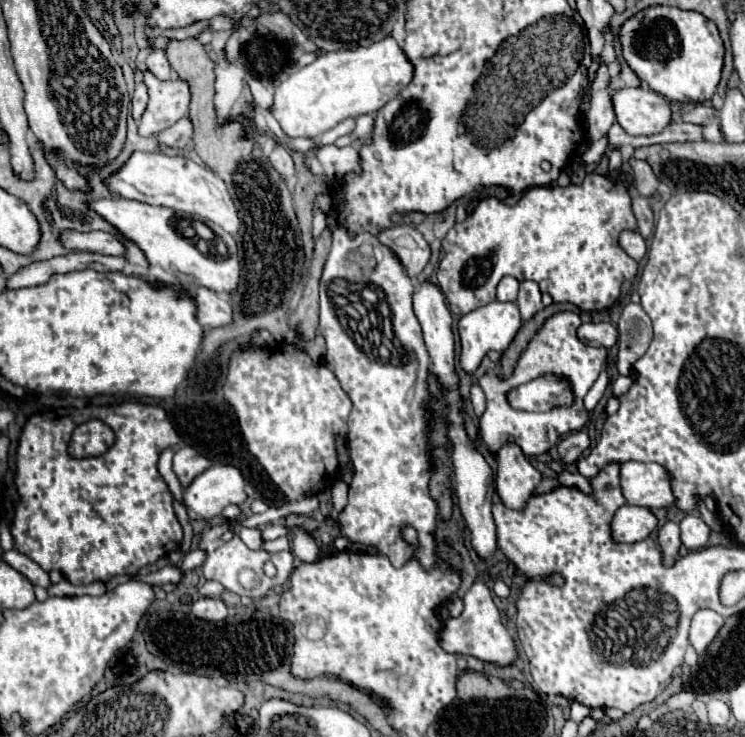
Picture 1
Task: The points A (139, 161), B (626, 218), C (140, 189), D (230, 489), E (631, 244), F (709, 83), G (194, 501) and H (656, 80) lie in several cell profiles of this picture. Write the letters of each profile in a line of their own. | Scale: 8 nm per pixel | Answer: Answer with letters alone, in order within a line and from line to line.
A C
B
D G
E
F H

